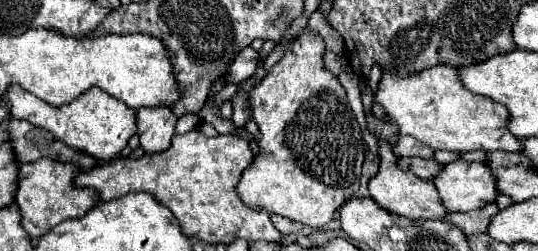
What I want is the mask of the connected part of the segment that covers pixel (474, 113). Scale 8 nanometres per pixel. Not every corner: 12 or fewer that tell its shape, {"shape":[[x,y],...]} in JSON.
{"shape":[[457,68],[383,70],[375,102],[433,150],[519,152]]}

